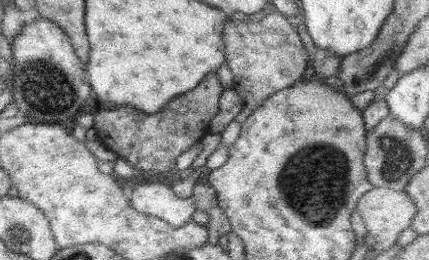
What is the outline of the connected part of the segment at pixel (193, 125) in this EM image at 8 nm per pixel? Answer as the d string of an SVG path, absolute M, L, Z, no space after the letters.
M210 71L194 89L178 95L151 115L137 109L130 114L116 107L101 106L94 114L93 127L105 146L135 168L173 173L178 156L208 133L209 122L220 112L220 100L225 94L217 72Z

